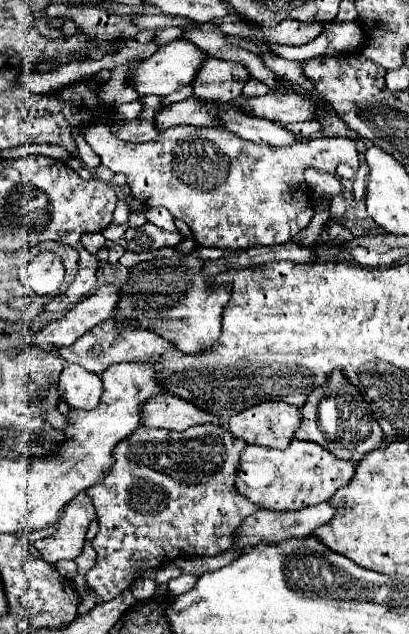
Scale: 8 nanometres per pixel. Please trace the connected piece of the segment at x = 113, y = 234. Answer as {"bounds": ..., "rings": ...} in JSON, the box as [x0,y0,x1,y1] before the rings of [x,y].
{"bounds":[102,224,128,242],"rings":[[[110,224],[108,228],[104,228],[102,230],[102,234],[106,236],[106,240],[112,240],[112,242],[116,242],[116,240],[120,240],[122,236],[124,236],[124,232],[128,230],[128,226],[126,224],[122,224],[122,226],[114,226],[114,224]]]}

